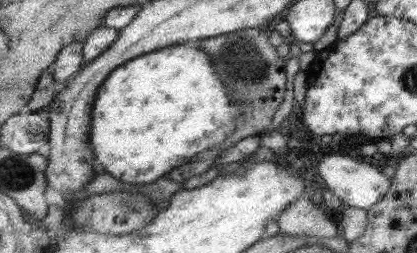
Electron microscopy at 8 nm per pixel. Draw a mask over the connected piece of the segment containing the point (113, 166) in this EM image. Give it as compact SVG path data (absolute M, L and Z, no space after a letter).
M188 41L188 44L172 45L137 56L116 67L96 88L88 147L95 162L102 164L104 172L121 183L141 185L154 182L172 168L191 163L204 150L219 147L228 134L232 134L240 108L234 106L228 97L230 93L222 86L218 74L214 74L210 58L198 48L196 42Z

